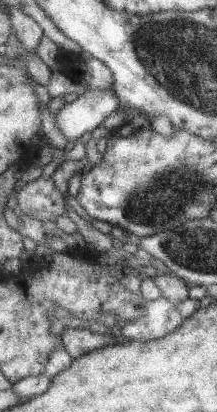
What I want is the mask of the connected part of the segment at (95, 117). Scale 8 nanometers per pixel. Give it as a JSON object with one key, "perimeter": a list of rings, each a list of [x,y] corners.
{"perimeter":[[[85,90],[55,113],[56,126],[65,136],[67,148],[78,137],[85,139],[97,125],[120,105],[115,90]]]}

